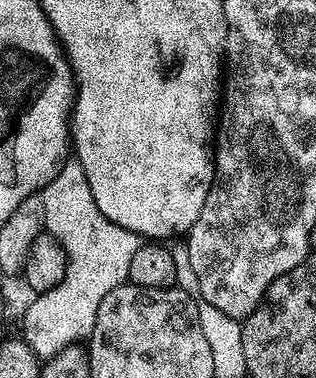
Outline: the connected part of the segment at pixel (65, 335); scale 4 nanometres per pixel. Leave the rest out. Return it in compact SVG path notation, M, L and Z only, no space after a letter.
M66 160L55 180L51 180L51 184L47 184L40 195L43 200L45 230L51 236L55 236L55 240L59 240L63 252L69 258L63 284L55 284L51 292L36 295L32 299L34 302L25 310L23 341L33 349L38 358L48 360L63 348L88 339L92 334L99 304L103 304L103 296L129 282L131 260L135 257L135 252L139 252L143 239L140 234L127 228L119 228L119 224L107 220L107 216L99 212L99 204L95 204L95 196L91 196L91 184L87 184L87 172L83 172L83 164L76 160Z

